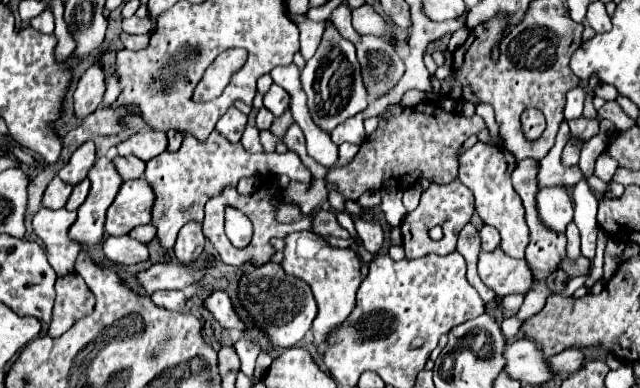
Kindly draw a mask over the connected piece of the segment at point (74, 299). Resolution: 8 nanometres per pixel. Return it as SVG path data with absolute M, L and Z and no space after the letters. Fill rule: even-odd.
M76 272L56 280L56 304L50 332L52 336L62 336L78 318L84 318L94 310L94 294L86 286L84 278Z

